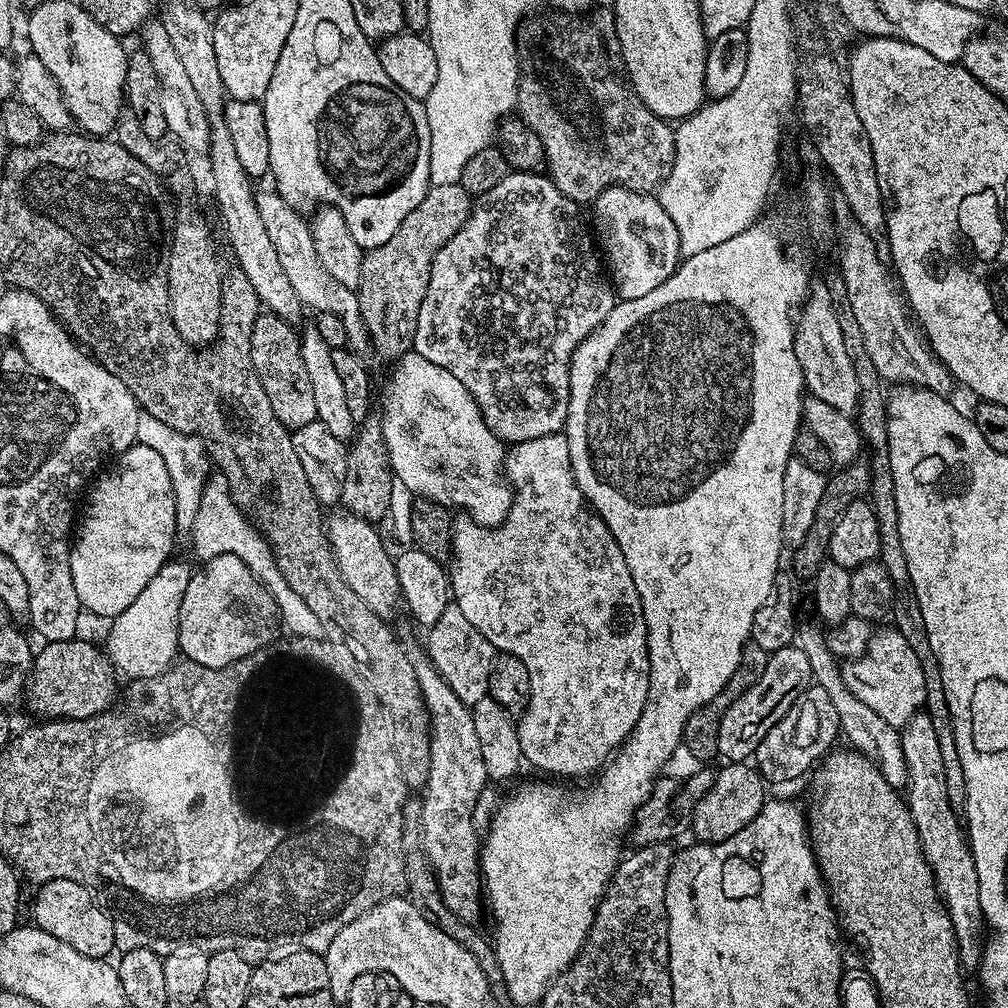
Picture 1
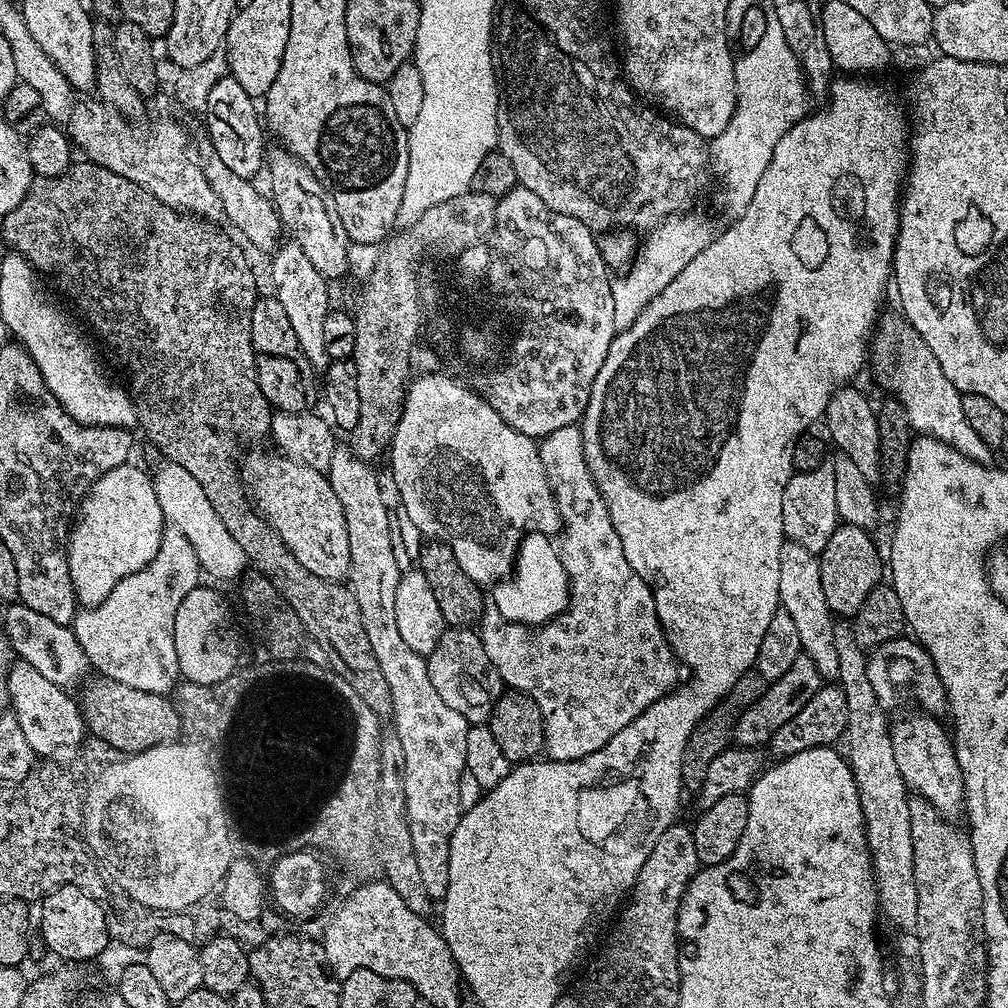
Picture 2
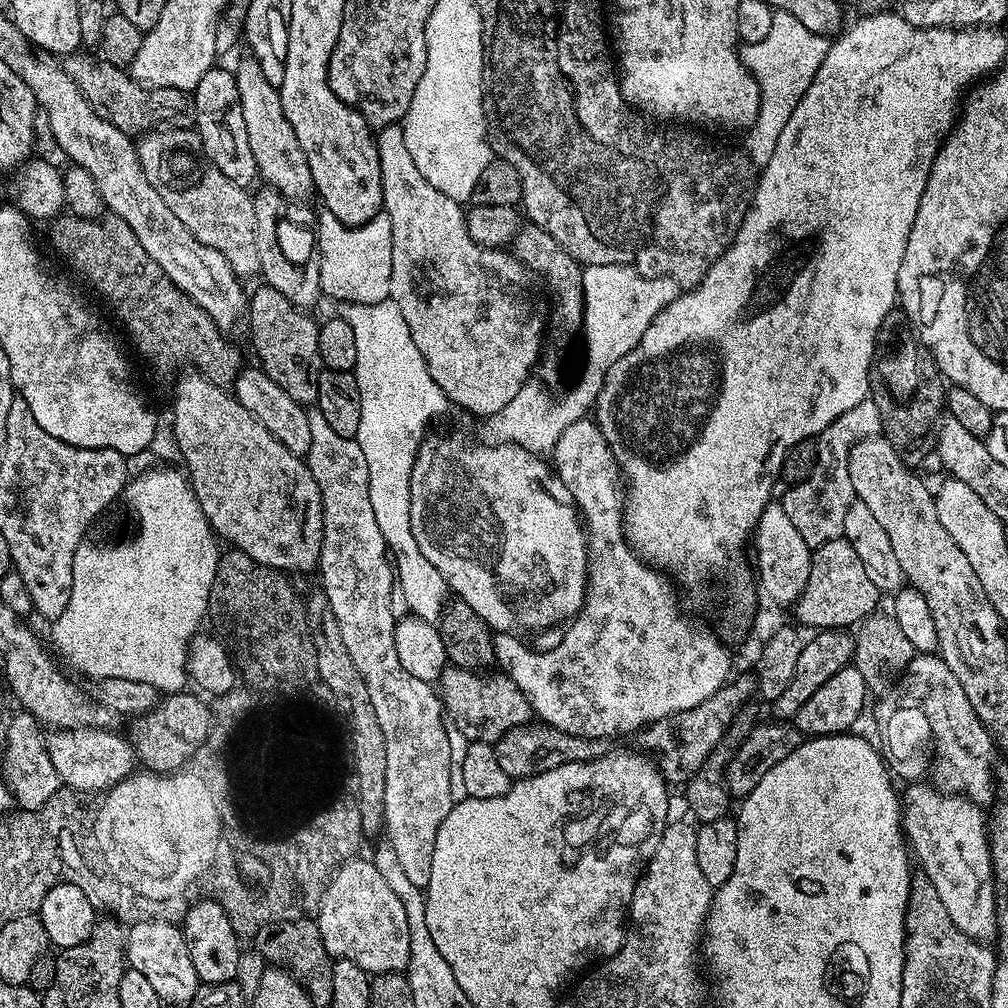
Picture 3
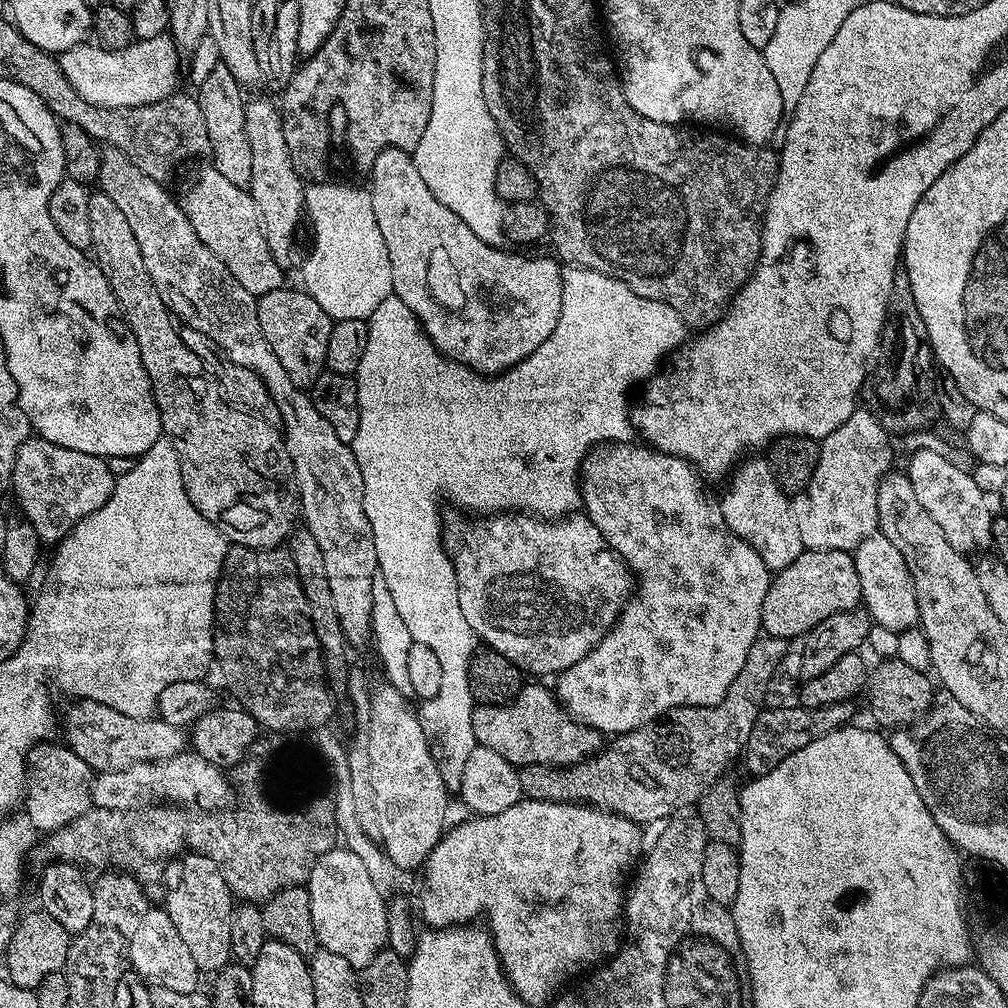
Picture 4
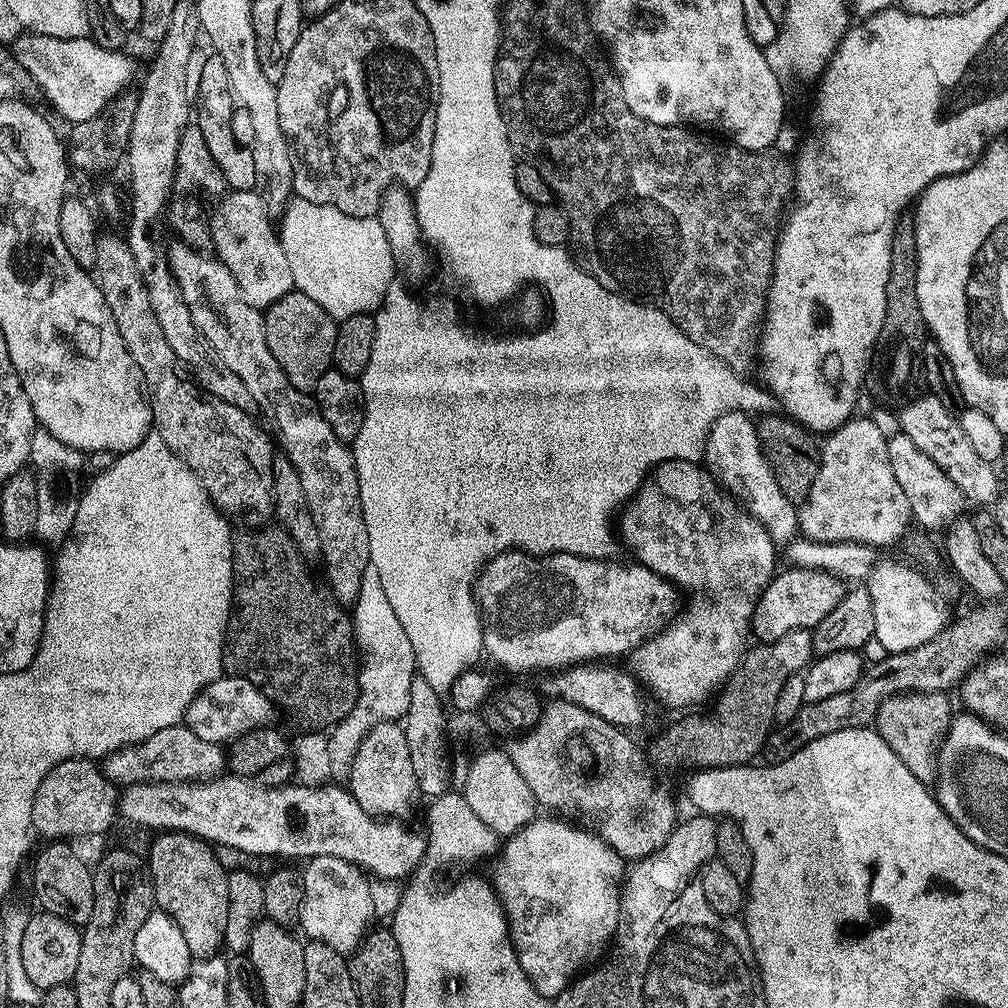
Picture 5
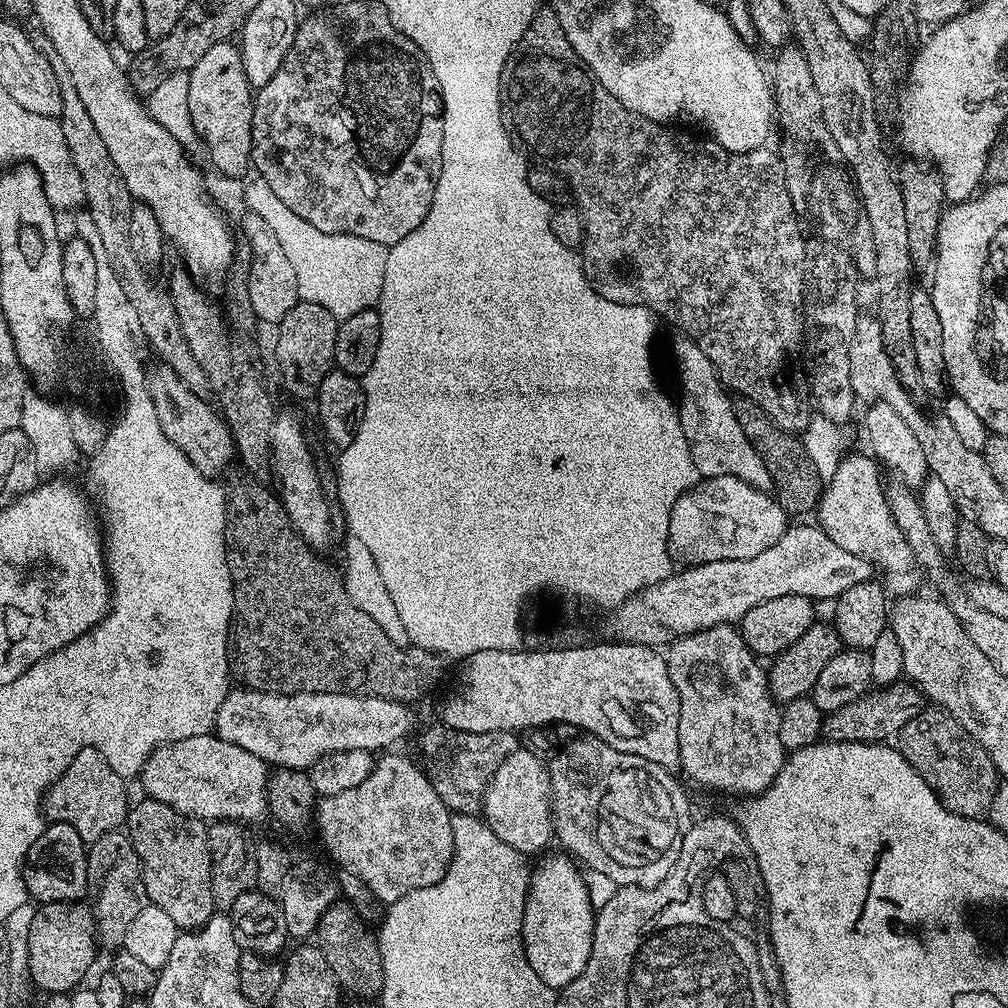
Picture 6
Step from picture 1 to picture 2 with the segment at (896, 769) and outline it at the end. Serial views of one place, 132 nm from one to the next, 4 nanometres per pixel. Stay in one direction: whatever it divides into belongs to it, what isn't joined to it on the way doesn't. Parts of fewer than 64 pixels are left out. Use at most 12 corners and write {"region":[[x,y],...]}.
{"region":[[785,543],[780,608],[821,681],[839,681],[817,553]]}

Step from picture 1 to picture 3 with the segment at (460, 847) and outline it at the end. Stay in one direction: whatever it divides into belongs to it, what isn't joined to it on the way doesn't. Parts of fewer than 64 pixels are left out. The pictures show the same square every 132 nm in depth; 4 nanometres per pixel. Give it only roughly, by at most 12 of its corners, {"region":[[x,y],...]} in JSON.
{"region":[[309,407],[322,590],[386,738],[384,828],[430,882],[450,814],[437,689],[402,668],[362,446]]}

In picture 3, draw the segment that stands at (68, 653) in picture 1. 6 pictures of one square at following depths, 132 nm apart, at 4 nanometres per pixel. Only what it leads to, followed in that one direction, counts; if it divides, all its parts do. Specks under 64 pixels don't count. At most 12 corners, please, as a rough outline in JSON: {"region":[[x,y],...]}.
{"region":[[195,691],[135,717],[147,771],[180,771],[206,742],[213,709]]}

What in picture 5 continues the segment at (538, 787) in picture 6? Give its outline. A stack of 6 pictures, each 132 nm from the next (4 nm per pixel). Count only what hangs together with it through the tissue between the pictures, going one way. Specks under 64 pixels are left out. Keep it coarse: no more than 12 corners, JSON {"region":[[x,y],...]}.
{"region":[[504,750],[473,760],[462,793],[500,838],[538,816]]}

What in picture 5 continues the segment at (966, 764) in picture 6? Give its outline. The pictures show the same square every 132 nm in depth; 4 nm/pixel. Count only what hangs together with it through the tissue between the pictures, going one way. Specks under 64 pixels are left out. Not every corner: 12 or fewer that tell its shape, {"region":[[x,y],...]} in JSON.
{"region":[[942,692],[892,696],[876,732],[918,782],[940,774],[954,709]]}

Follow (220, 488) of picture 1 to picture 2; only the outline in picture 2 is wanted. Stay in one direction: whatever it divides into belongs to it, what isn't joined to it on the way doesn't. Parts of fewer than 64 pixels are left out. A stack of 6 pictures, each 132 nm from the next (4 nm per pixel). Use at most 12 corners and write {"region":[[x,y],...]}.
{"region":[[167,463],[153,484],[165,521],[205,575],[239,579],[247,556],[202,486]]}

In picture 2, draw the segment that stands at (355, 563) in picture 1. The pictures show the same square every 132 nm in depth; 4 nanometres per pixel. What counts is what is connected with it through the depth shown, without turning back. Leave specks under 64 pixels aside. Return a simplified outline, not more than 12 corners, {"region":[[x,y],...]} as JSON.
{"region":[[243,461],[260,519],[310,574],[343,581],[346,514],[325,473]]}

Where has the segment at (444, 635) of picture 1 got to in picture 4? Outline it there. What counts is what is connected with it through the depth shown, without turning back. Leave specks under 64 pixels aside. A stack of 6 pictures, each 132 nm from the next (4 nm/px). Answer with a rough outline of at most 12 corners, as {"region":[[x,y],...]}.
{"region":[[551,687],[476,704],[477,745],[514,766],[575,766],[602,734]]}

